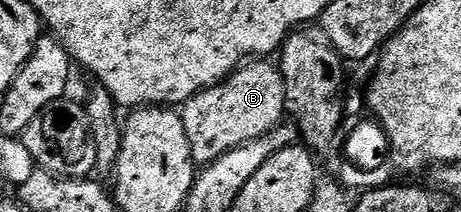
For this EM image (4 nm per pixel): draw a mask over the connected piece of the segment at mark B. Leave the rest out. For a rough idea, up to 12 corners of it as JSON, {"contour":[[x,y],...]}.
{"contour":[[248,61],[182,103],[196,167],[284,121],[278,65]]}

